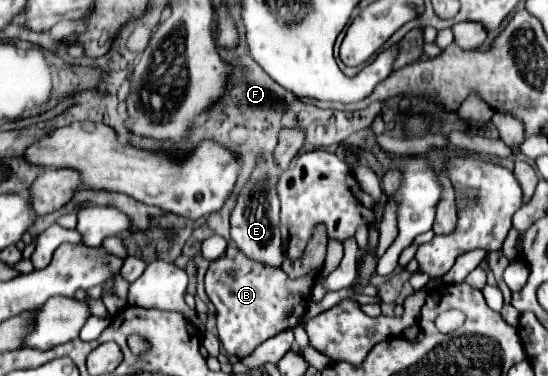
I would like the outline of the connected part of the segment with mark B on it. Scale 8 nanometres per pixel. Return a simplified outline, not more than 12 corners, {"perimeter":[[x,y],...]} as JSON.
{"perimeter":[[230,241],[206,273],[234,357],[300,325],[322,267],[290,281]]}

